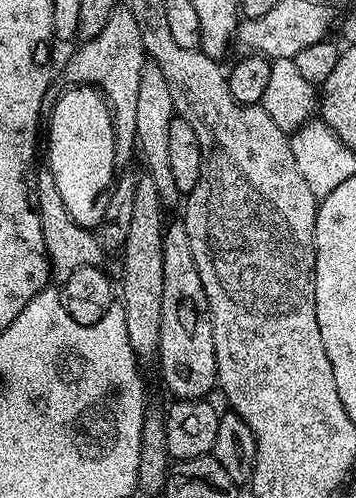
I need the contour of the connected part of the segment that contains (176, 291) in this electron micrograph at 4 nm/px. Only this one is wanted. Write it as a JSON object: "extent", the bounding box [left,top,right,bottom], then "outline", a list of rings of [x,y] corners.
{"extent":[158,223,217,400],"outline":[[[169,223],[162,242],[162,334],[158,365],[164,375],[164,384],[173,392],[176,400],[202,400],[211,388],[217,387],[216,355],[214,354],[214,334],[212,319],[208,313],[206,290],[202,290],[202,278],[198,278],[198,266],[194,266],[194,250],[190,250],[190,238],[183,223]]]}

